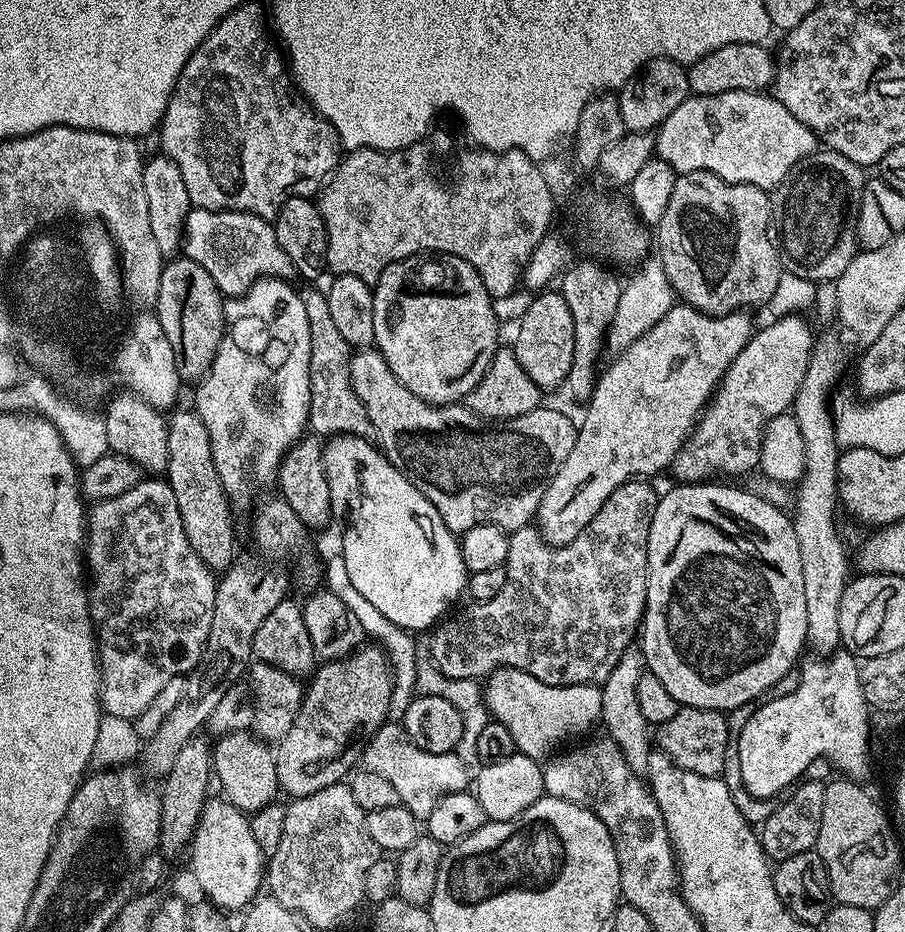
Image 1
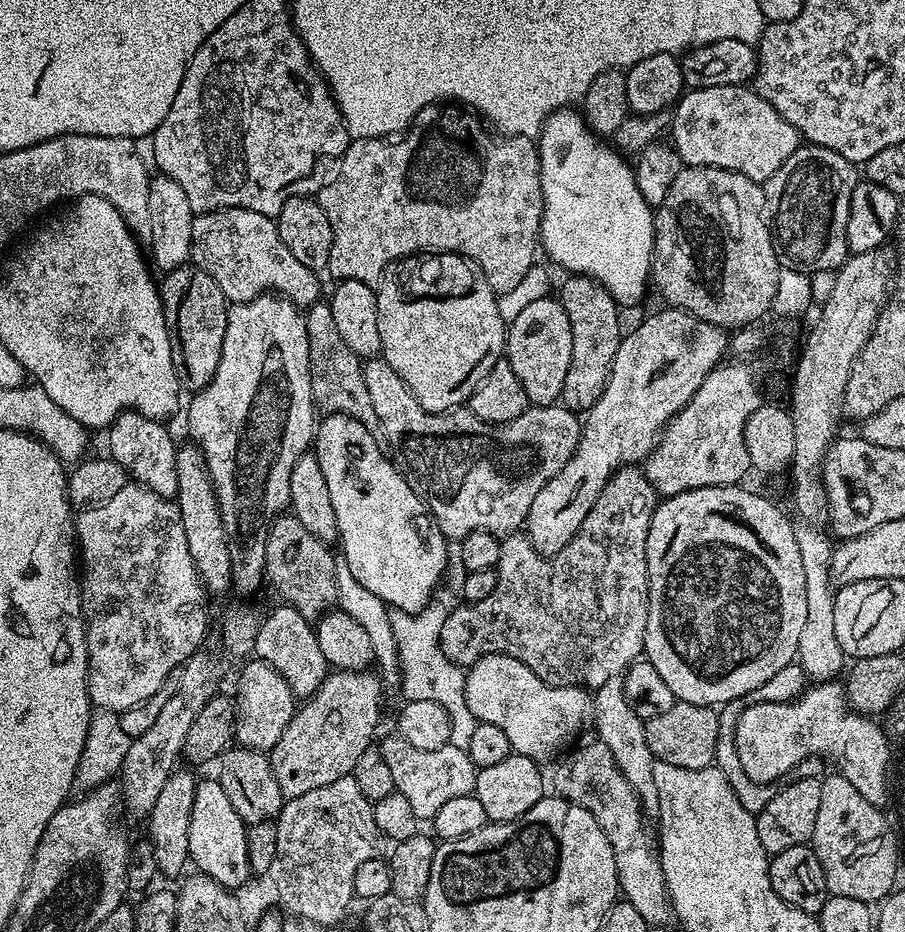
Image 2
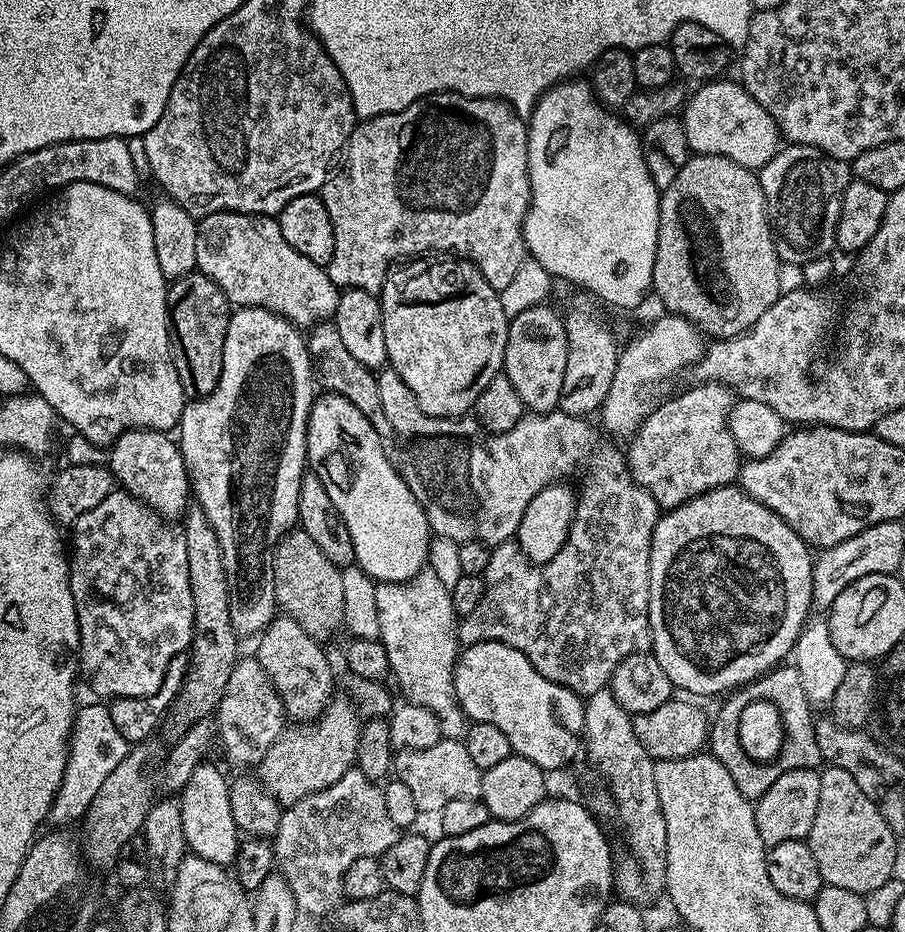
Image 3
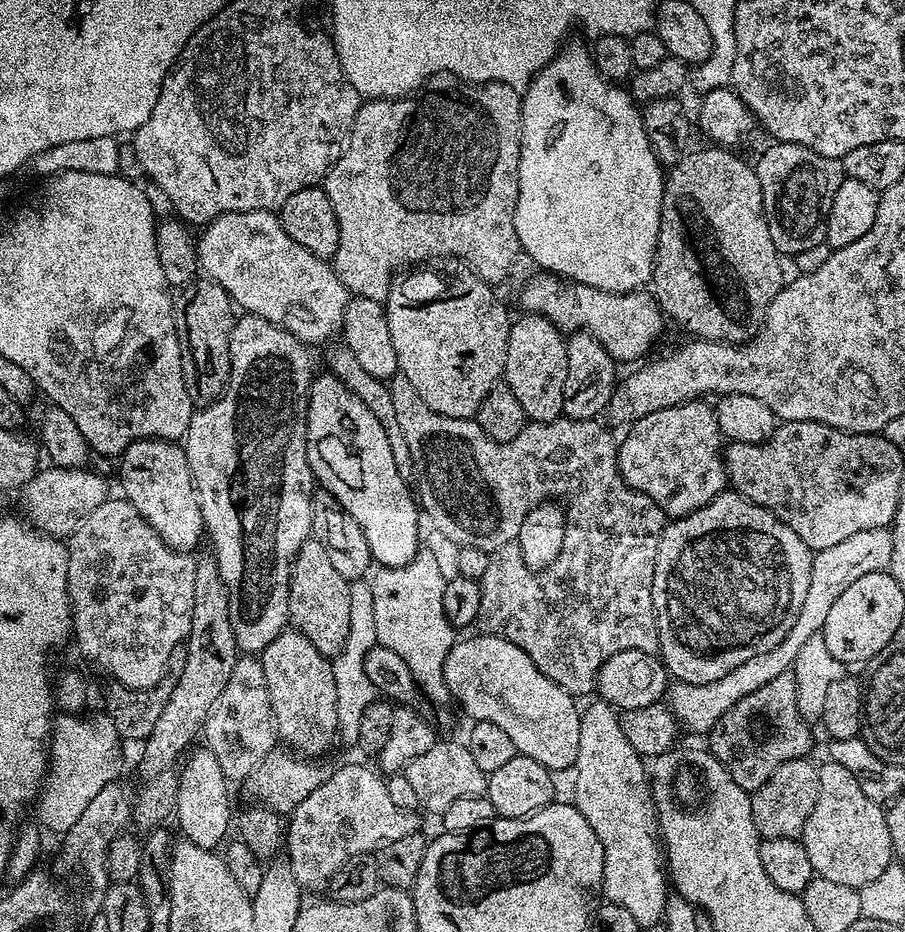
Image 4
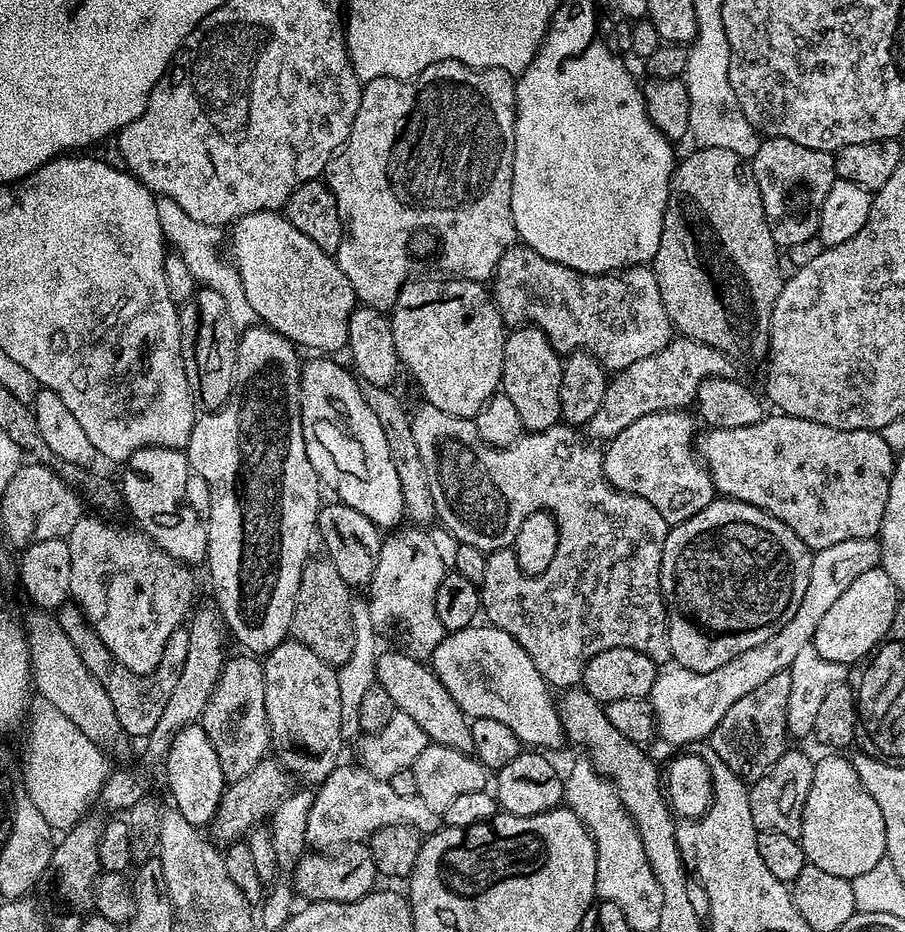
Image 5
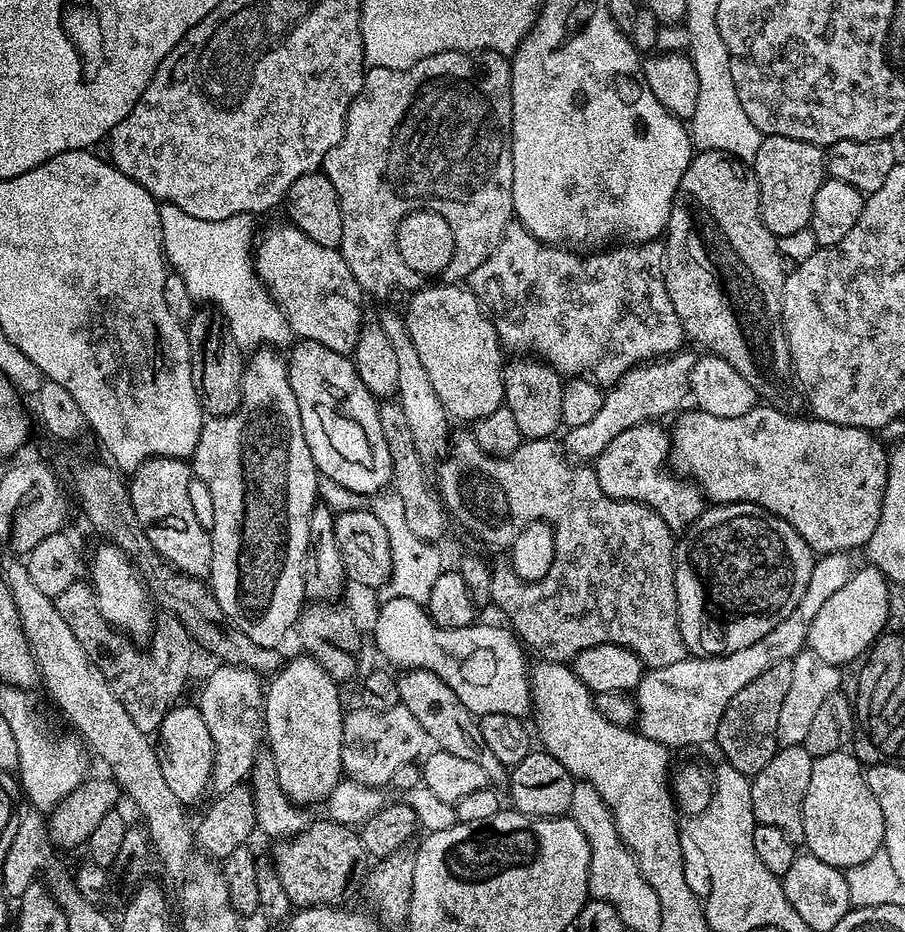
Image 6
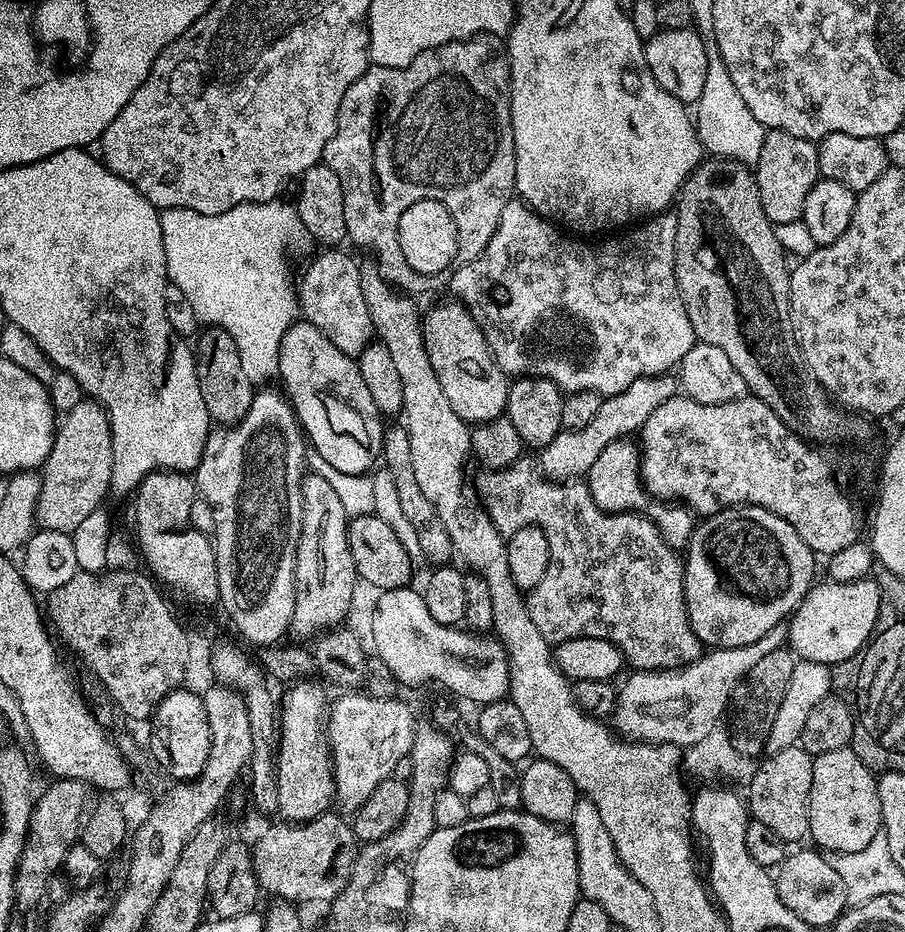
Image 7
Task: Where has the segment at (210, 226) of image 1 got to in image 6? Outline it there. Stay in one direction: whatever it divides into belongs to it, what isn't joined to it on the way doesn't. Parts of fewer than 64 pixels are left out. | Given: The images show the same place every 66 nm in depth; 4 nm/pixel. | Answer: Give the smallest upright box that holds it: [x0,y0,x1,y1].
[254,222,366,353]

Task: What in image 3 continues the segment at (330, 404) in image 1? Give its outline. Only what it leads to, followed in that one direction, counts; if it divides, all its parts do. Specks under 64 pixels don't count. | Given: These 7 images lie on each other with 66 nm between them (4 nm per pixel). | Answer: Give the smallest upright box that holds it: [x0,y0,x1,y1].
[306,319,392,434]

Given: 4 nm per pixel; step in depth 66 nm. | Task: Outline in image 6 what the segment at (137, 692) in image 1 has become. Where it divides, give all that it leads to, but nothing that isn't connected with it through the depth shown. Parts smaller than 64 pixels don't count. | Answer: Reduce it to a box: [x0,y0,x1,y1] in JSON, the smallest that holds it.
[88,542,154,642]

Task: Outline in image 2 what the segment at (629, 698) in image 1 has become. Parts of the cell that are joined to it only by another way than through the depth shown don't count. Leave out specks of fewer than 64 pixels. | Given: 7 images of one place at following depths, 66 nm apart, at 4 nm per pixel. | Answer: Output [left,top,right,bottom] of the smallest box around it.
[591,675,658,817]

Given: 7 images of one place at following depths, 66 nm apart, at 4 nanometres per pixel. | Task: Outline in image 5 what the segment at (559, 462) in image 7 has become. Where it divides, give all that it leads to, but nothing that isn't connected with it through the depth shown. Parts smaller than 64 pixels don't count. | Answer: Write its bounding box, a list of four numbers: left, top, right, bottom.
[586,338,733,442]

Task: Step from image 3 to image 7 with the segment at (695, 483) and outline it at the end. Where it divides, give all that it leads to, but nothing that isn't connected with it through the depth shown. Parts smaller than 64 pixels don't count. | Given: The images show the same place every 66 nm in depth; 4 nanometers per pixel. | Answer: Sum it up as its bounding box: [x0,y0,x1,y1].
[586,439,694,549]

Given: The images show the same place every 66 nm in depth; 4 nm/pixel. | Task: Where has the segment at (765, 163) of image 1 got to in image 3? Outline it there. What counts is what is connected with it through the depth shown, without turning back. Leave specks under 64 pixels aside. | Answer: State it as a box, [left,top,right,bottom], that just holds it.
[682,78,782,170]

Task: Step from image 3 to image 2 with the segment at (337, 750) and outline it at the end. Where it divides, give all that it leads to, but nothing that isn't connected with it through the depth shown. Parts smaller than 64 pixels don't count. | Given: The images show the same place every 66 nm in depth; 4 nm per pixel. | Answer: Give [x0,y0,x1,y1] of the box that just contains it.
[271,671,386,798]

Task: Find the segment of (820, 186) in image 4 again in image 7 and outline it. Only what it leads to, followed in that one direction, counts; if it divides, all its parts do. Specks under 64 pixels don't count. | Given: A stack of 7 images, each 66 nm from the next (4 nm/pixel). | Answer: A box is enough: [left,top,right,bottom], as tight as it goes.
[754,130,821,226]

